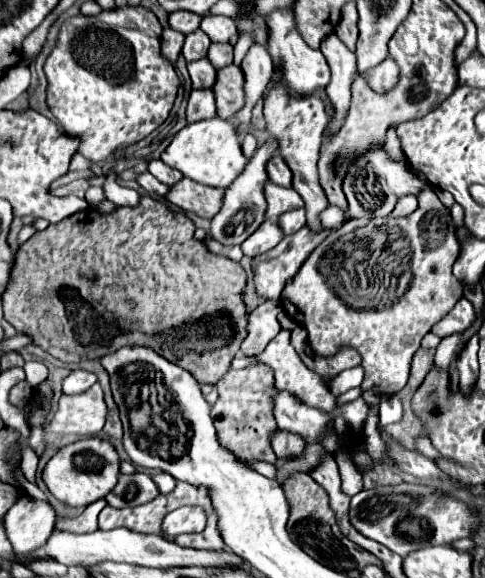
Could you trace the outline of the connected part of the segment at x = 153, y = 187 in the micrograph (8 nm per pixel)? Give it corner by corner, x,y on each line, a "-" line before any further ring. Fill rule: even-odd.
143,172
143,174
137,174
137,184
147,192
147,194
157,194
157,196
163,196
167,190
169,190
169,186
165,186
165,184
159,184
159,180
157,178
153,178
149,172

